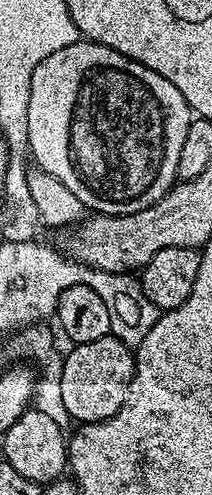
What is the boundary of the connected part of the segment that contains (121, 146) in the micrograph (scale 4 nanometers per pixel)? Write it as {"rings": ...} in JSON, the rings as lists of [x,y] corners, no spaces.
{"rings":[[[81,38],[74,42],[74,46],[65,46],[63,50],[57,50],[50,54],[42,62],[38,62],[38,70],[34,70],[34,78],[30,82],[30,106],[28,107],[28,150],[35,167],[46,170],[46,174],[52,174],[82,202],[89,213],[102,216],[121,216],[122,214],[134,214],[138,210],[146,210],[154,206],[177,183],[176,171],[178,170],[178,157],[182,154],[182,142],[186,142],[186,130],[190,130],[194,119],[192,108],[182,98],[178,86],[166,82],[162,74],[154,74],[146,66],[118,54],[105,44],[95,44],[93,40]]]}

